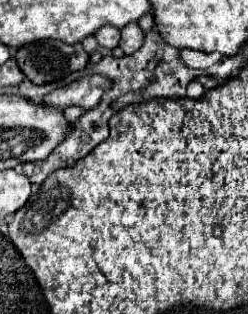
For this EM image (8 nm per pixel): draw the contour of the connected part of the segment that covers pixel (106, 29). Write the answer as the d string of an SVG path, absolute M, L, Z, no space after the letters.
M104 25L102 29L98 29L94 33L94 37L96 37L98 45L104 47L104 49L116 49L118 43L120 43L120 31L118 29L112 29L110 25Z

